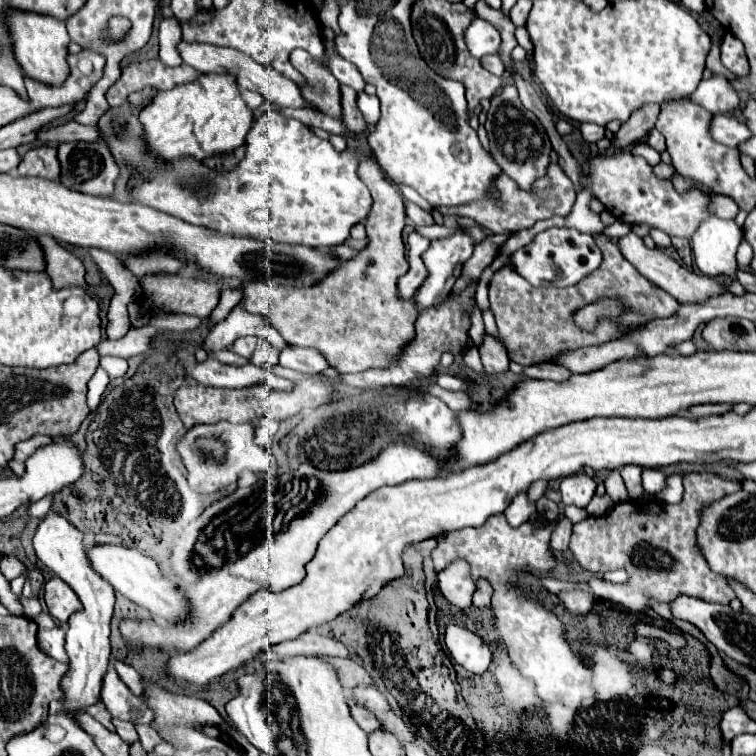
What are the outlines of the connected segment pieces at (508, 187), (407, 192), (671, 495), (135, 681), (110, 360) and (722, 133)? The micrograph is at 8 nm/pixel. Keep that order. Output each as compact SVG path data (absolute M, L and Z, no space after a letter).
M551 164L547 178L539 178L539 182L535 182L533 190L521 190L507 174L501 174L495 180L495 190L499 190L499 194L503 194L503 206L491 206L491 202L473 202L471 206L444 207L440 206L436 209L442 215L467 216L477 220L479 224L483 224L485 228L489 228L493 234L505 234L505 232L517 232L523 228L531 228L537 220L545 220L551 216L567 216L571 212L575 203L577 192L573 183L567 174L563 172L563 168L559 164Z
M398 184L398 188L404 200L411 201L431 213L431 205L424 198L422 198L415 190L403 184Z
M673 474L667 478L667 488L659 494L655 494L655 498L659 502L665 502L665 504L677 504L681 502L683 498L683 480L679 474Z
M115 662L115 668L117 668L117 674L119 674L119 678L127 684L127 688L135 694L135 696L139 696L139 698L143 698L145 700L145 690L143 690L143 680L141 680L141 676L129 666L129 664L123 664L123 662Z
M116 356L100 358L99 365L109 374L110 378L121 377L128 370L127 360Z
M715 114L713 116L711 126L709 126L709 134L715 142L731 146L731 148L735 148L743 140L751 138L751 132L745 126L745 122L741 122L737 118L731 118L731 116L725 116L725 114Z

